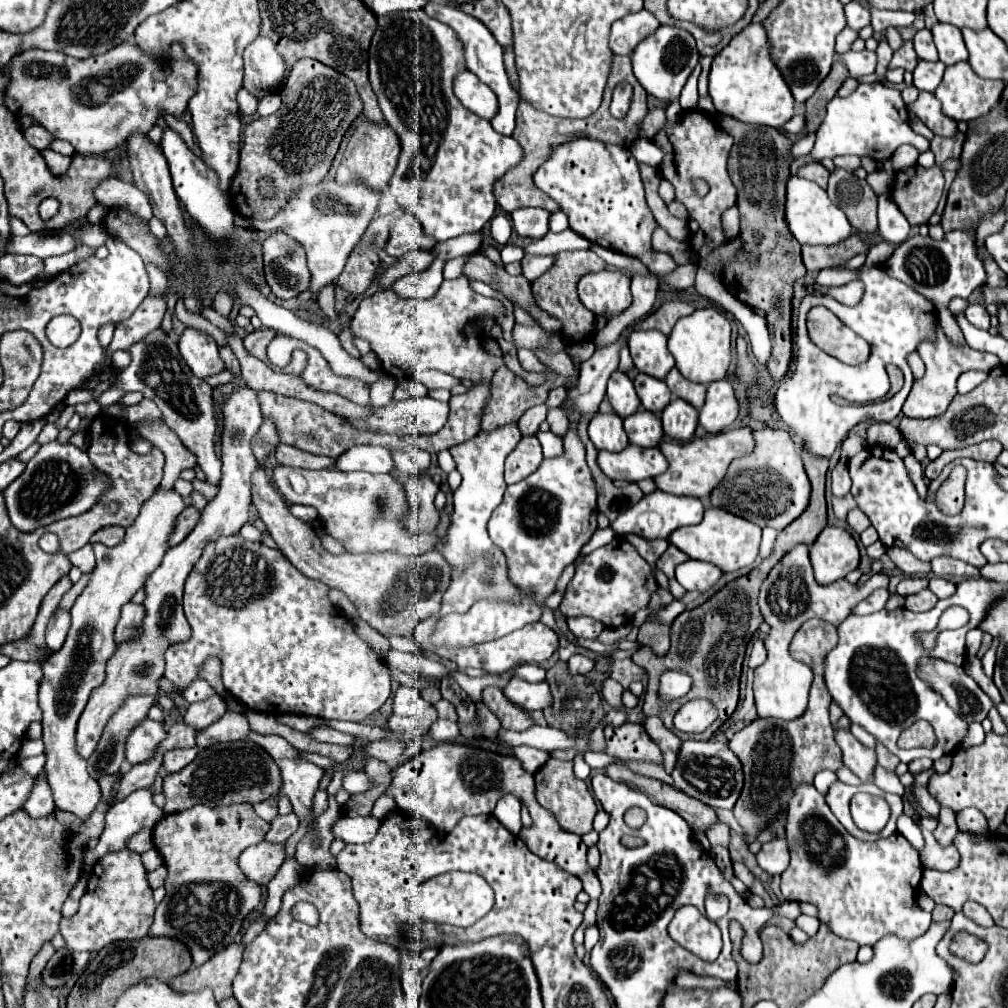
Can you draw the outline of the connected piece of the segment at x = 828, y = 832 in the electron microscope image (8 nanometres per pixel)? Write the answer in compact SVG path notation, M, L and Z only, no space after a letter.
M799 784L789 800L789 816L787 816L787 840L791 852L791 864L781 874L781 892L787 900L793 902L811 902L819 908L819 920L829 924L829 928L847 940L857 944L873 946L883 936L897 936L903 940L915 940L923 936L929 928L931 914L907 906L913 902L919 890L919 880L923 874L917 850L901 836L891 834L889 838L879 838L877 842L867 842L851 836L843 824L833 816L825 798L817 792L813 784Z

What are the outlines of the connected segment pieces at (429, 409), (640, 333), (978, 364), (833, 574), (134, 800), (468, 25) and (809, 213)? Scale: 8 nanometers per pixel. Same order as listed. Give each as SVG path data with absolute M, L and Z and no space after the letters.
M407 398L407 400L393 400L385 408L373 408L373 416L363 422L363 420L349 420L357 428L371 428L371 430L381 430L381 432L393 432L393 434L433 434L445 426L449 418L449 404L439 402L435 398Z
M633 330L627 346L635 368L643 374L663 380L675 366L675 360L667 350L667 336L657 330Z
M937 324L937 330L935 330L935 340L923 340L917 348L921 360L925 362L925 374L923 378L915 380L913 382L913 388L907 396L907 402L903 404L903 414L909 416L909 418L935 418L939 414L943 414L947 410L947 406L951 404L955 392L957 392L957 378L959 374L963 374L965 370L971 370L971 368L981 368L985 372L989 372L991 368L999 366L999 358L989 354L989 352L979 352L979 350L973 350L971 346L967 344L953 344L947 334L943 332L941 324Z
M823 528L809 552L815 578L823 586L845 578L851 570L859 566L857 542L845 528Z
M137 790L133 794L129 794L125 800L121 802L115 802L107 816L105 816L105 830L103 834L99 836L99 844L94 849L87 848L83 857L83 871L90 872L95 862L107 854L107 852L121 852L127 848L127 842L131 840L133 834L137 834L139 830L143 828L153 828L157 824L157 820L163 816L163 810L157 808L153 804L153 796L149 790Z
M429 2L425 6L425 14L431 16L431 18L435 18L435 20L439 20L439 22L443 22L443 24L447 24L447 26L451 26L457 32L457 36L459 36L459 40L463 44L463 50L465 50L465 66L467 66L467 70L471 70L477 78L481 78L497 94L499 110L497 110L497 114L491 120L493 128L499 134L511 136L511 132L515 128L515 110L517 110L519 94L509 84L509 78L507 78L507 72L504 66L504 49L497 44L497 40L493 38L493 34L477 18L473 18L473 16L469 16L469 14L457 10L457 8L449 8L449 6L441 6L441 4Z
M795 172L787 182L787 202L785 202L785 224L799 244L837 244L851 234L851 224L845 212L833 204L827 192L811 180L799 178Z

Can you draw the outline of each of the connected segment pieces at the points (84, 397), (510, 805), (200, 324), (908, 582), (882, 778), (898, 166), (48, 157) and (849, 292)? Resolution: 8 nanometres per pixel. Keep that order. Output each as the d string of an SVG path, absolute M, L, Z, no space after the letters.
M80 388L71 390L66 396L66 403L68 405L75 406L79 403L91 402L95 400L97 396L93 392L87 392L87 390L82 390Z
M505 796L499 800L493 816L505 824L505 828L509 828L509 832L513 832L515 836L519 834L519 830L523 828L521 822L521 802L515 796Z
M181 296L175 306L174 315L185 325L195 328L196 330L201 330L202 332L208 333L210 336L215 338L217 343L220 341L226 341L224 333L206 318L201 315L195 315L188 310L186 310L184 298Z
M903 578L897 586L897 594L901 596L909 596L913 592L919 592L921 588L927 586L927 578Z
M877 766L875 768L875 784L883 790L883 792L891 792L891 794L899 794L903 796L903 784L899 782L895 772L887 772L885 768Z
M901 146L901 148L897 148L895 150L895 154L893 154L893 166L895 166L895 172L897 170L903 170L903 168L907 168L907 166L913 166L913 164L917 164L917 158L919 158L919 150L915 150L915 146Z
M49 148L49 150L43 150L41 154L43 154L43 158L45 158L45 162L47 162L47 168L51 170L53 176L65 176L65 174L67 174L67 170L69 170L69 166L71 166L71 158L61 156L61 154L53 152L51 148Z
M849 282L849 284L839 286L839 288L821 288L821 286L817 286L817 288L823 294L831 294L833 298L837 298L839 302L849 304L849 306L857 304L857 300L861 300L861 292L863 292L863 288L861 288L859 282Z

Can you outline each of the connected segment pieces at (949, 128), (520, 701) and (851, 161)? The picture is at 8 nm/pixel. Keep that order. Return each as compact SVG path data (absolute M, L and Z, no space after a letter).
M919 92L919 98L909 104L909 112L931 128L933 134L949 138L957 132L957 122L941 112L941 102L931 92Z
M511 680L505 688L503 688L505 696L509 702L513 702L515 706L533 712L533 710L543 710L551 704L551 692L549 692L549 684L547 682L539 682L539 684L529 684L525 680Z
M837 156L837 158L833 158L833 162L837 168L845 168L845 170L855 170L861 164L859 156Z

